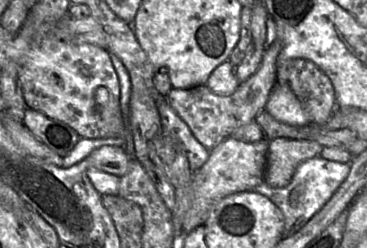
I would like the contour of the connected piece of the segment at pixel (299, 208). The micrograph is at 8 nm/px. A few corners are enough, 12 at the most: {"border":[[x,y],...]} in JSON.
{"border":[[320,156],[282,188],[252,189],[306,225],[351,170]]}

